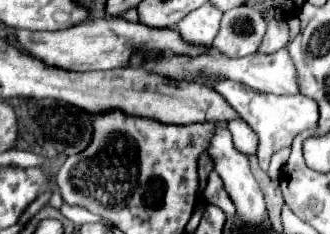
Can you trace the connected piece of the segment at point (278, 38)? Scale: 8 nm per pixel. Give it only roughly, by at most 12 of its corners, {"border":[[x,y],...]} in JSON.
{"border":[[271,20],[259,52],[273,54],[289,42],[285,20]]}

